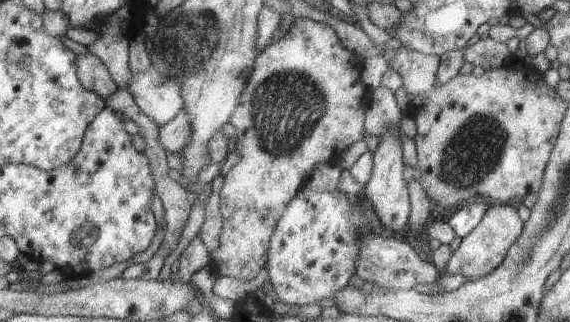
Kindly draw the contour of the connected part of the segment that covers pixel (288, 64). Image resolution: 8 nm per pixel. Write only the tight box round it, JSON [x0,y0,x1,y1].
[209,18,367,281]

